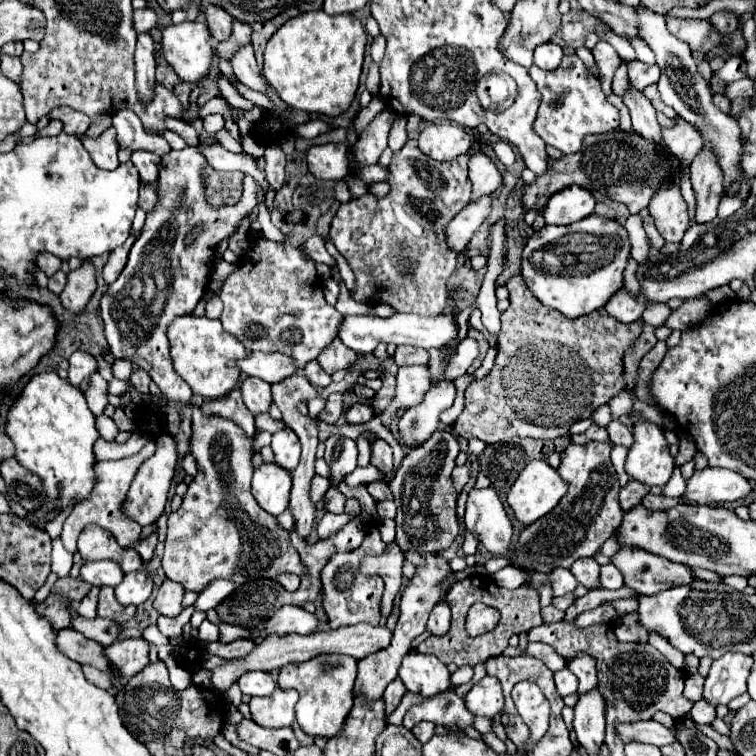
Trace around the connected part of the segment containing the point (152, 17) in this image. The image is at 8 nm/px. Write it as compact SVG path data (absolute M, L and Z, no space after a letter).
M145 7L141 11L135 11L133 15L133 21L135 21L135 29L137 33L143 33L143 31L149 31L157 25L157 11L153 7Z

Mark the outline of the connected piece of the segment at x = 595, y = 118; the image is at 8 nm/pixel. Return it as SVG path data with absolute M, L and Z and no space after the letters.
M565 55L555 71L543 71L531 67L531 79L537 83L543 99L533 123L533 131L547 143L563 153L575 153L581 149L587 135L609 133L619 127L619 109L607 101L601 91L599 79L595 79L577 55Z

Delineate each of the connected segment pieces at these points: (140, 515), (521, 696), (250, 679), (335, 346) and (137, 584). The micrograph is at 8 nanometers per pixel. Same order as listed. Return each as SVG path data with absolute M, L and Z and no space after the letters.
M161 435L157 439L157 451L151 459L147 459L131 487L129 487L129 493L127 493L127 499L123 501L123 515L127 515L127 519L135 519L135 523L139 523L141 527L147 527L147 525L153 525L159 515L163 513L165 509L165 501L167 501L167 491L171 487L171 481L175 477L175 463L177 463L177 449L175 449L175 439L173 435Z
M531 681L517 683L511 693L515 707L527 727L531 729L531 745L539 741L539 737L545 735L547 725L549 725L549 703L547 697L539 691L539 687Z
M249 671L247 675L241 675L237 683L239 683L241 691L245 695L251 695L251 697L253 695L265 697L265 695L271 695L273 689L275 689L273 677L269 673L265 673L265 671Z
M335 337L335 339L331 341L331 345L325 347L325 349L319 353L317 361L319 361L319 365L323 367L323 371L327 371L329 375L333 375L335 371L349 367L349 365L355 361L355 357L357 357L357 353L351 351L347 345L343 345L339 337Z
M141 567L139 571L127 573L123 577L123 581L115 587L115 597L121 605L141 605L149 599L151 591L153 591L153 581Z

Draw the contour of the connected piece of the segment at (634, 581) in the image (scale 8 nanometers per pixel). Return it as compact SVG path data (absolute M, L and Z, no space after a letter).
M621 547L611 557L611 563L623 573L625 585L635 589L639 595L655 595L659 591L695 581L691 567L671 563L643 549Z

